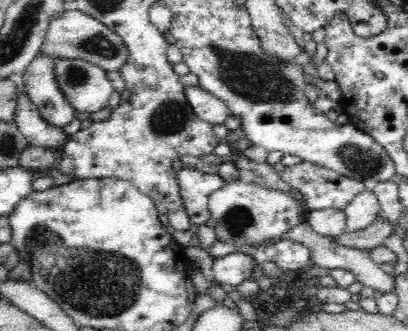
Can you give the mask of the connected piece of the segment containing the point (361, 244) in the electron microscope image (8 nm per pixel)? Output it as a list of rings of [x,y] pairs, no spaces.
[[[381,214],[381,219],[374,220],[374,223],[366,229],[352,233],[340,235],[335,238],[335,243],[360,250],[372,250],[374,247],[383,245],[385,239],[392,233],[392,223]]]

